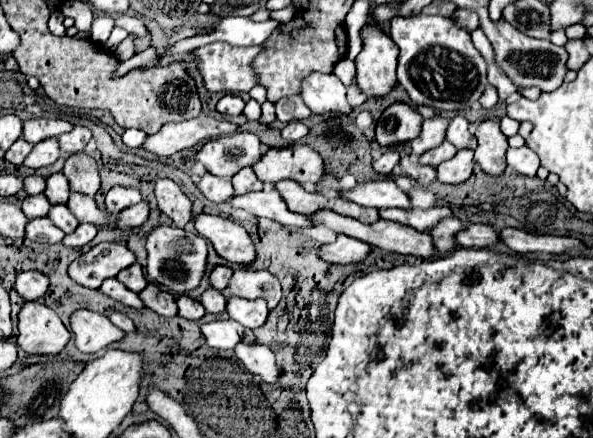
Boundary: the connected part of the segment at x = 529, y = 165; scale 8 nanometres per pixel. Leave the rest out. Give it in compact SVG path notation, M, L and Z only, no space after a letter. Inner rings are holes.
M509 148L507 150L507 164L513 166L519 174L535 176L539 168L539 156L529 148Z

